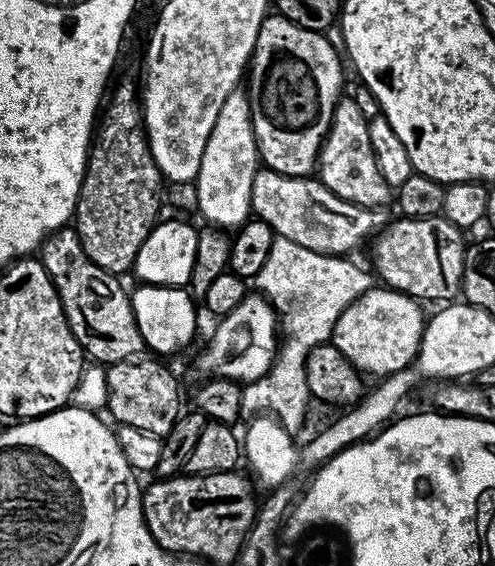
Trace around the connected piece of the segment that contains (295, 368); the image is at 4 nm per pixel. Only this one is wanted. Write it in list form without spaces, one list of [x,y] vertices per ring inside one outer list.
[[[275,236],[272,251],[268,255],[268,263],[260,267],[260,271],[252,281],[253,284],[258,284],[257,292],[270,302],[280,318],[280,344],[273,354],[273,364],[266,373],[242,385],[243,418],[253,419],[269,415],[276,418],[291,435],[297,434],[297,429],[306,421],[306,404],[311,404],[312,401],[306,378],[306,356],[310,354],[312,347],[329,342],[333,338],[336,319],[340,319],[342,312],[372,287],[371,274],[367,273],[360,266],[353,265],[345,256],[317,253],[293,242],[292,239]]]

